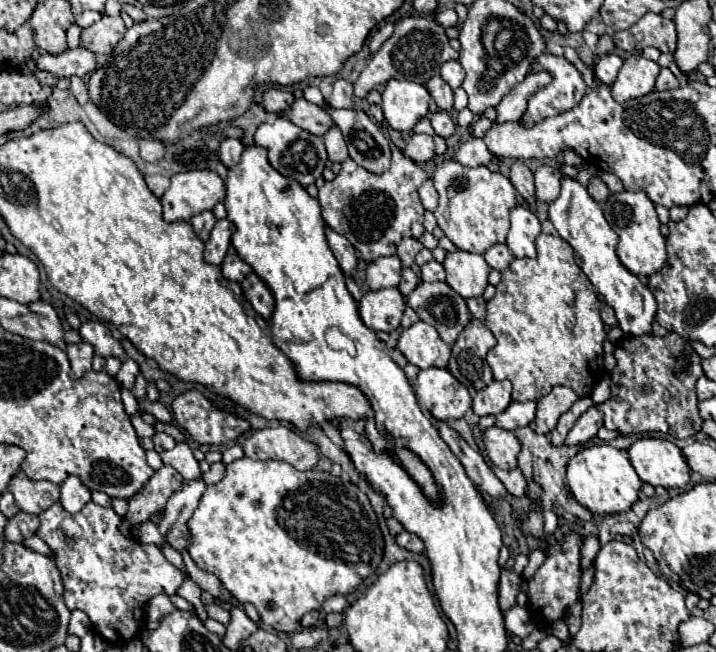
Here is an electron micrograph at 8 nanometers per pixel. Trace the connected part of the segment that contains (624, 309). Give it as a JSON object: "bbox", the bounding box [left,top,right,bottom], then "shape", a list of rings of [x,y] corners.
{"bbox":[549,176,657,336],"shape":[[[561,176],[561,194],[549,204],[549,220],[555,226],[557,234],[573,246],[575,262],[591,280],[597,298],[613,306],[621,330],[627,336],[649,334],[651,322],[657,312],[657,302],[647,284],[631,274],[617,258],[615,246],[619,242],[619,236],[607,224],[601,206],[589,196],[587,188],[577,178]]]}

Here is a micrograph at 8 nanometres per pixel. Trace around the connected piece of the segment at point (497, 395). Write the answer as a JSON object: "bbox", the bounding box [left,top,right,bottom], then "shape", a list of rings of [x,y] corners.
{"bbox":[473,380,511,416],"shape":[[[493,380],[489,386],[477,392],[473,398],[473,412],[477,416],[501,414],[511,404],[511,382],[509,380]]]}

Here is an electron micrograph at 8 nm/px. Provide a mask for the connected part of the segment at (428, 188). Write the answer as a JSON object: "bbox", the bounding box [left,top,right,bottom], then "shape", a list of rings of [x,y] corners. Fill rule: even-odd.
{"bbox":[417,180,437,212],"shape":[[[425,180],[425,182],[419,186],[417,192],[419,192],[419,198],[421,198],[423,206],[433,212],[433,210],[437,208],[437,190],[435,190],[433,182],[431,182],[431,180]]]}

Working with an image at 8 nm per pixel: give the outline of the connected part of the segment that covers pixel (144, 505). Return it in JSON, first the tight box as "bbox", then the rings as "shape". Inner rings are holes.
{"bbox":[127,464,183,526],"shape":[[[163,464],[159,470],[155,470],[155,474],[151,476],[151,480],[145,484],[145,488],[129,498],[129,510],[127,510],[127,522],[131,526],[137,526],[145,520],[149,520],[151,514],[157,514],[165,508],[165,502],[167,498],[177,492],[183,484],[183,478],[181,474],[169,466],[169,464]]]}

